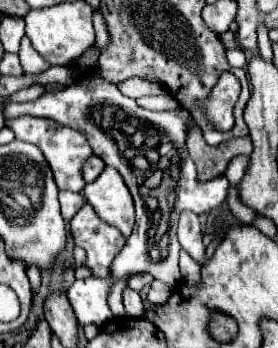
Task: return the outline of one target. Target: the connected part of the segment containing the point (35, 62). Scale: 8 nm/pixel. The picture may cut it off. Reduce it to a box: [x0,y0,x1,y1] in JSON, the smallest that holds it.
[19,36,49,76]

